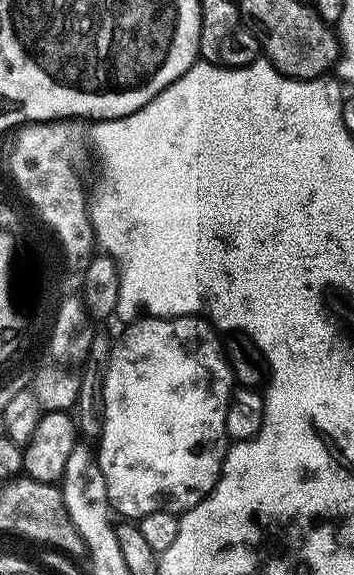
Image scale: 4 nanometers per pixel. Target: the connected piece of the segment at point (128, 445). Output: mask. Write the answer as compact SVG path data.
M142 316L136 322L130 322L124 327L125 335L116 339L109 358L109 365L105 369L105 395L104 395L104 422L101 426L99 442L101 447L95 450L96 462L101 467L103 478L106 480L106 494L109 497L109 505L117 510L125 520L139 520L147 516L147 512L171 512L180 515L189 510L195 504L199 504L213 491L215 484L221 475L221 465L225 459L227 449L227 408L233 399L235 379L233 370L229 367L229 359L226 358L222 339L218 331L204 317L186 316L183 318L150 318Z

